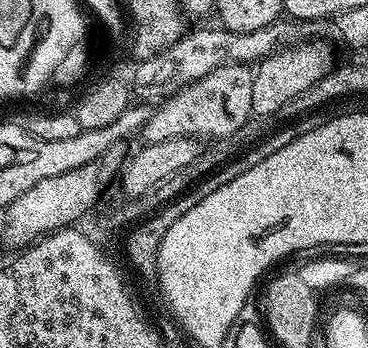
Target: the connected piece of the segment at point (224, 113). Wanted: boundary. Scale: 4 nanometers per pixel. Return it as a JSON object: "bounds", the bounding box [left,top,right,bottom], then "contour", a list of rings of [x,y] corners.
{"bounds":[140,62,253,143],"contour":[[[228,62],[207,72],[205,76],[182,87],[176,94],[164,99],[150,113],[140,137],[146,143],[162,142],[168,138],[229,138],[237,134],[251,118],[251,84],[253,70],[240,62]]]}

